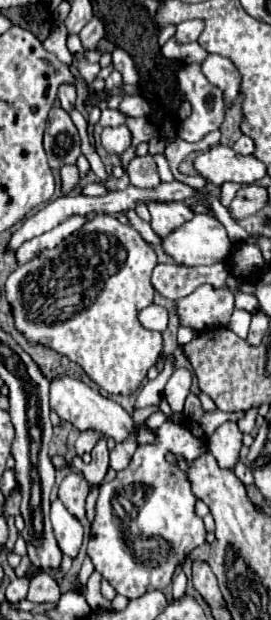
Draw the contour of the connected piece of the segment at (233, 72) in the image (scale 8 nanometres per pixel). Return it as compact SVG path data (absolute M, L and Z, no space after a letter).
M209 55L201 67L203 67L203 75L209 79L209 83L213 83L215 87L219 87L223 91L225 105L231 107L233 101L241 93L239 91L241 77L239 77L239 69L235 69L235 63L221 55Z

